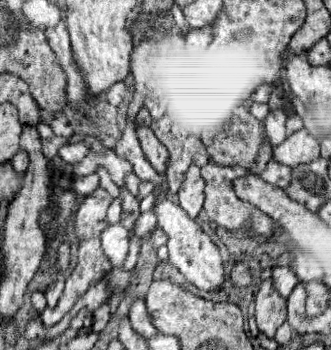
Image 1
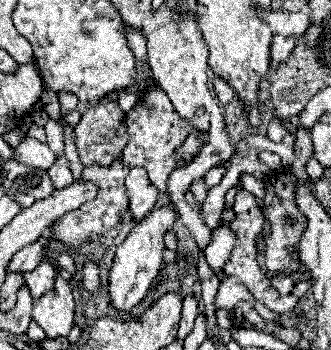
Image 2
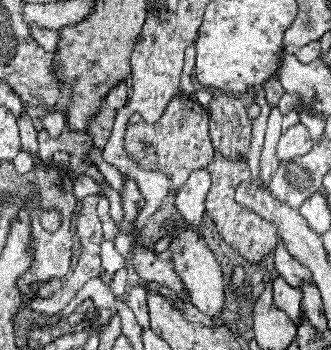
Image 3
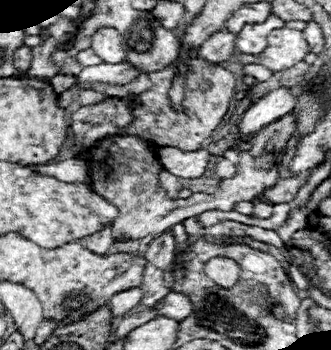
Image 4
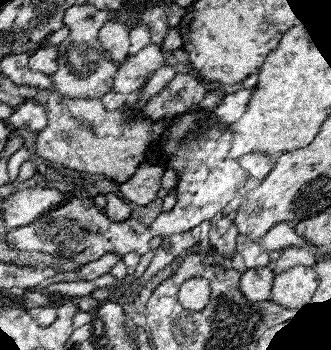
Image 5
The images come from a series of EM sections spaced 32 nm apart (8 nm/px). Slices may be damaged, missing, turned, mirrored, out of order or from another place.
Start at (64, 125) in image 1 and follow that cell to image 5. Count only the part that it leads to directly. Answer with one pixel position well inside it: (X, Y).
(281, 235)

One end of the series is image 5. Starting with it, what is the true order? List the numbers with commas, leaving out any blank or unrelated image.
5, 4, 3, 2, 1

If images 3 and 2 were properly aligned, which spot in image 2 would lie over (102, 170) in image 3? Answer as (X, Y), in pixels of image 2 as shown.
(231, 166)

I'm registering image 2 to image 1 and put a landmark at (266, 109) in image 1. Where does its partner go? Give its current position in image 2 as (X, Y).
(62, 116)

